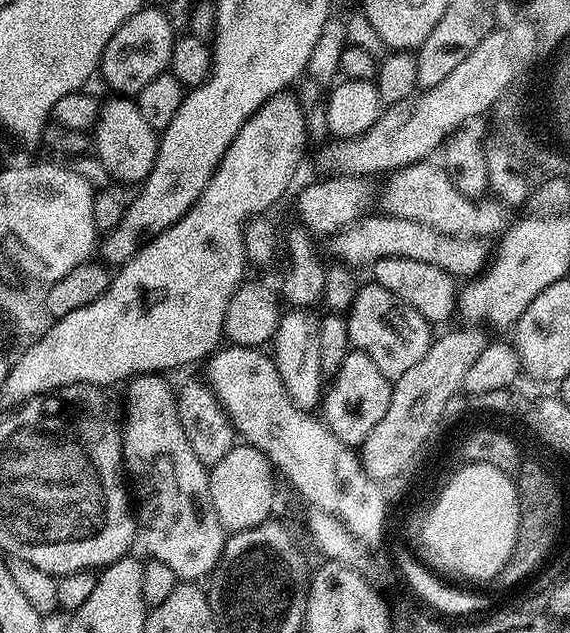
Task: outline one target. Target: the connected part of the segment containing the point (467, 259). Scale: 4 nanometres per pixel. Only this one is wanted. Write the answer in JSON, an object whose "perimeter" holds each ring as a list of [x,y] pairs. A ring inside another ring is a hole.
{"perimeter":[[[383,214],[367,215],[351,227],[333,235],[330,248],[341,263],[352,268],[370,266],[382,258],[414,258],[418,262],[430,262],[446,270],[453,278],[472,278],[484,271],[490,260],[490,244],[487,239],[475,236],[451,236],[442,234],[422,222],[400,220],[396,216]],[[489,244],[489,248],[488,248]]]}

